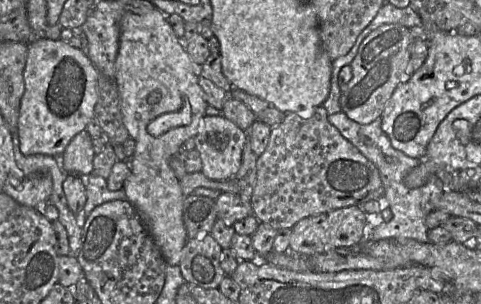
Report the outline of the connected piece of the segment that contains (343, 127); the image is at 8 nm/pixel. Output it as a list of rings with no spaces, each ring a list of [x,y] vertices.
[[[339,112],[328,116],[329,122],[350,141],[367,159],[378,168],[383,187],[384,198],[388,201],[393,212],[393,218],[384,222],[374,229],[369,229],[365,240],[383,239],[413,239],[422,243],[429,242],[425,219],[434,211],[437,200],[444,193],[443,182],[437,175],[432,175],[427,183],[421,187],[410,189],[404,184],[404,177],[408,172],[420,164],[419,158],[412,158],[403,152],[396,150],[390,142],[389,137],[381,128],[381,118],[368,124],[359,124],[351,120],[345,113]]]

